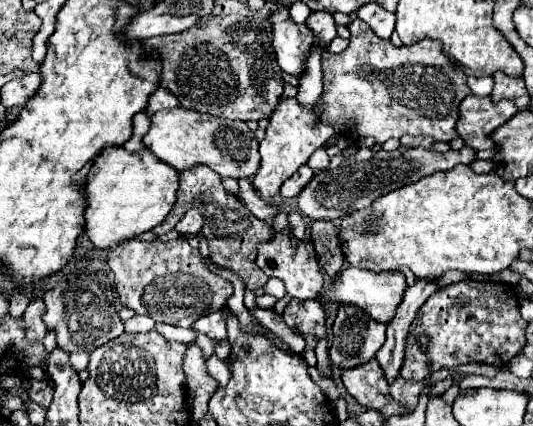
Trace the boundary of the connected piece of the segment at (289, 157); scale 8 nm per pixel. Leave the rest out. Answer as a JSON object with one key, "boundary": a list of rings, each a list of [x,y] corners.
{"boundary":[[[282,97],[274,113],[270,115],[270,123],[266,127],[266,137],[260,141],[260,169],[254,175],[254,189],[264,197],[272,197],[280,191],[280,185],[284,179],[288,179],[300,165],[308,161],[308,157],[326,143],[334,135],[332,127],[320,123],[320,107],[322,103],[314,105],[302,105],[296,97]]]}

